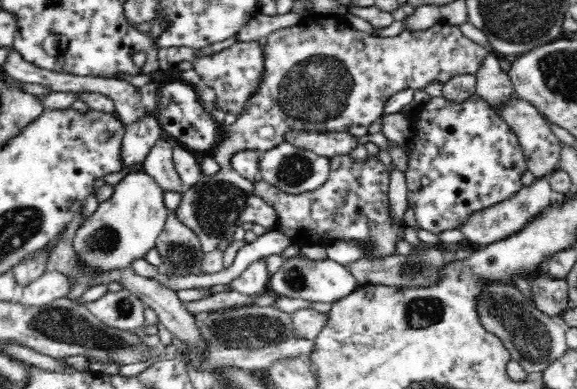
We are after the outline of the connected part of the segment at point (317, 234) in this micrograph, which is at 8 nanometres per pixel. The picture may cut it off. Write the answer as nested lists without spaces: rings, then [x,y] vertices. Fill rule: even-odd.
[[[343,153],[333,156],[328,160],[328,178],[323,185],[303,193],[285,193],[283,190],[258,178],[252,182],[254,194],[257,198],[271,206],[276,214],[276,222],[272,227],[289,238],[290,244],[299,246],[329,246],[331,243],[355,243],[357,248],[362,248],[367,260],[386,259],[387,256],[395,256],[398,253],[398,244],[405,242],[403,230],[405,221],[403,217],[394,216],[393,204],[390,204],[390,173],[385,164],[379,158],[369,156],[365,161],[351,157],[351,154]]]

